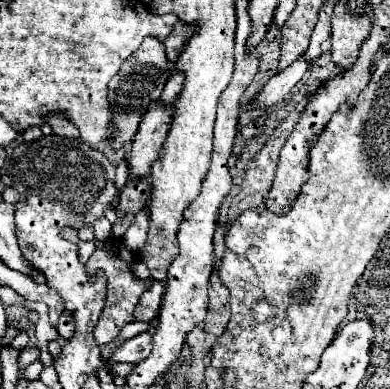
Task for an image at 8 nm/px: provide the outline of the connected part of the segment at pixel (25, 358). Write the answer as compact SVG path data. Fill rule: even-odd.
M26 347L23 351L20 351L18 356L18 366L21 371L24 370L33 361L40 358L40 352L37 347Z

